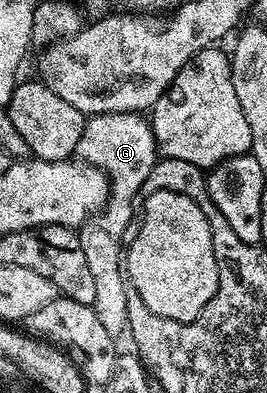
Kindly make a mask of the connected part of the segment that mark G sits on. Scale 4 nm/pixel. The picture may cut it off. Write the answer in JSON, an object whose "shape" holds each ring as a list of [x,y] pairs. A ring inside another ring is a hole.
{"shape":[[[140,112],[93,114],[85,121],[76,154],[89,166],[97,166],[108,175],[110,197],[107,207],[89,218],[79,227],[78,233],[82,252],[86,252],[86,264],[90,264],[90,273],[94,275],[94,288],[98,292],[94,307],[96,315],[98,320],[102,320],[106,332],[110,332],[112,339],[116,340],[120,338],[120,333],[128,330],[130,286],[122,265],[126,254],[124,233],[132,222],[132,205],[136,202],[136,193],[143,191],[144,182],[158,161],[158,147],[152,123]]]}

